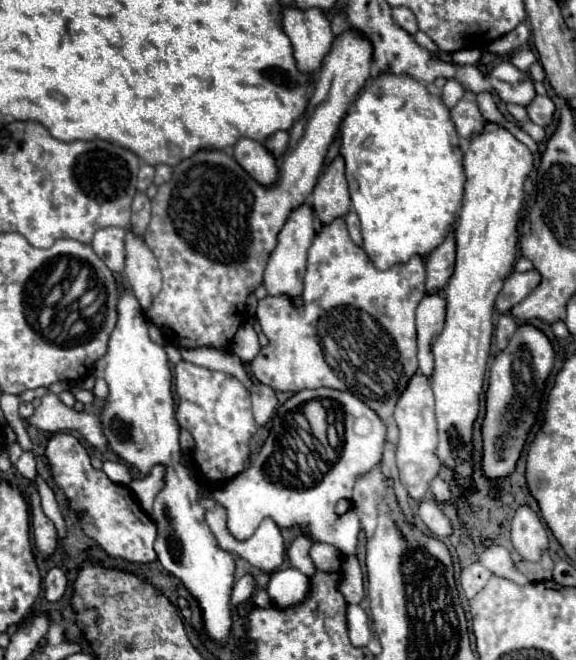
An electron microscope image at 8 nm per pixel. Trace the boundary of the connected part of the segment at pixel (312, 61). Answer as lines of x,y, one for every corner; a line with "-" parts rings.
284,9
282,25
292,43
298,71
304,75
318,73
324,57
334,43
326,15
322,15
322,11
318,9

